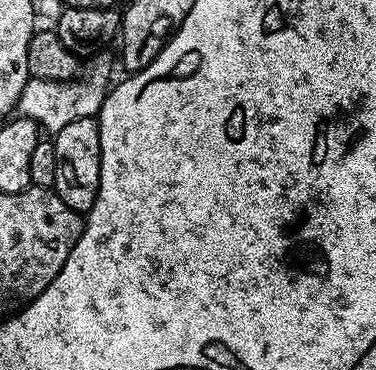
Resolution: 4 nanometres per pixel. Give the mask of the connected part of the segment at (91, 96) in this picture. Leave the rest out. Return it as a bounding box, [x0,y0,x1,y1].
[18,61,110,135]

